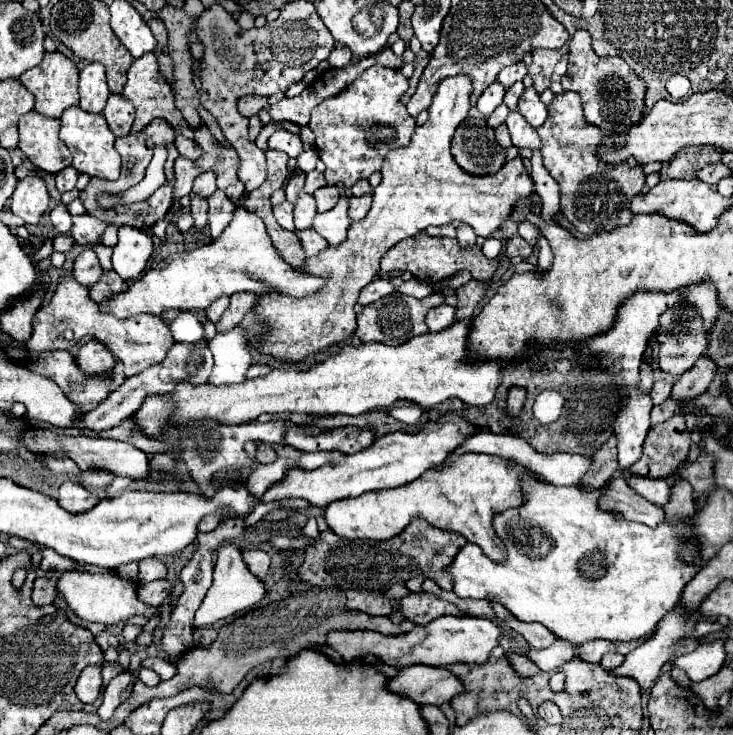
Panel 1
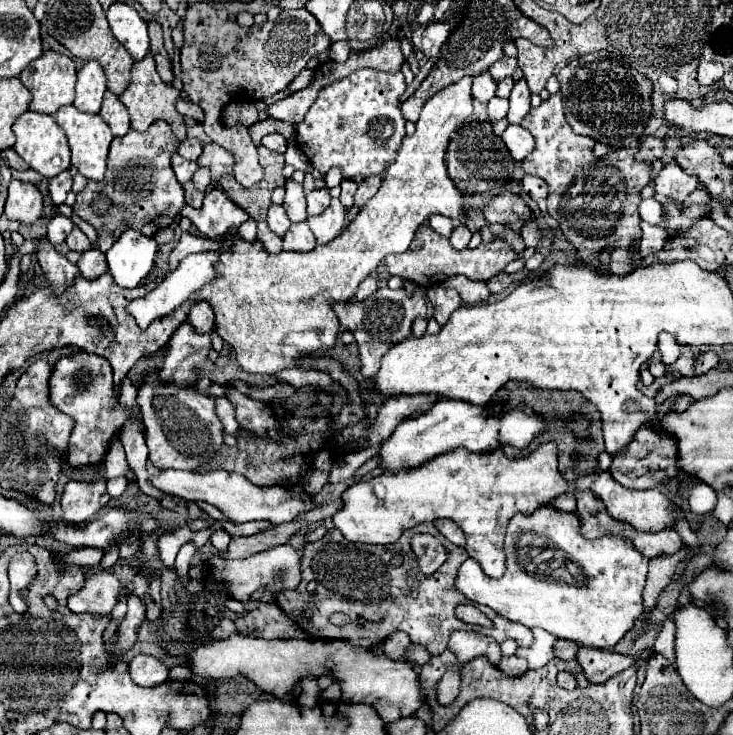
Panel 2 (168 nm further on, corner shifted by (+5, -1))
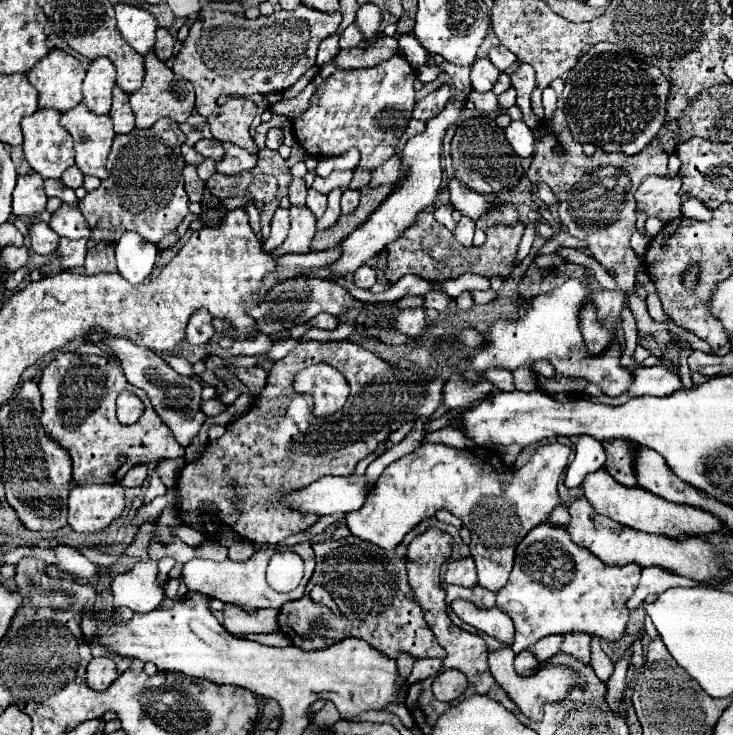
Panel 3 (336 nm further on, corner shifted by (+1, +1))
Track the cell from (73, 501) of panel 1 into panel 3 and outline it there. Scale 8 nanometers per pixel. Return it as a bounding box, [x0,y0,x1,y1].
[69,485,125,531]

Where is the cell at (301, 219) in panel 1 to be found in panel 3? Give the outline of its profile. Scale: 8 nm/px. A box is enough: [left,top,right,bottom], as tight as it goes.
[289,179,307,207]

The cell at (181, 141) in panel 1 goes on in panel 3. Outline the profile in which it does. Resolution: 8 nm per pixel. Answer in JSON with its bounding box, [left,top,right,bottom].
[193,139,223,161]

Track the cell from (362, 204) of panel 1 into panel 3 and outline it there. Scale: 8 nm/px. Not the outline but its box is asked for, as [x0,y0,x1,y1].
[371,155,401,187]

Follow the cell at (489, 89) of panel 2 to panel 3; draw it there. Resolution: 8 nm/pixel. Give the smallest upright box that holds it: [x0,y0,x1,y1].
[471,59,501,93]

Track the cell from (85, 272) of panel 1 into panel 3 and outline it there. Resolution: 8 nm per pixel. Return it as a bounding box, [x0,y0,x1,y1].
[83,243,115,275]

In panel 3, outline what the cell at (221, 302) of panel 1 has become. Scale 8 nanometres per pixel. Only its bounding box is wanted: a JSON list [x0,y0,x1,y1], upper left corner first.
[187,309,215,345]

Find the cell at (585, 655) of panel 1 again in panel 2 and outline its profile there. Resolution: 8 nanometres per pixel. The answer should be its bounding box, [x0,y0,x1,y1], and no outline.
[553,639,577,661]

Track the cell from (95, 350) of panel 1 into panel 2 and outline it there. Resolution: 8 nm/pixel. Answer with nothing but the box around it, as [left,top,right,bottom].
[49,351,131,467]

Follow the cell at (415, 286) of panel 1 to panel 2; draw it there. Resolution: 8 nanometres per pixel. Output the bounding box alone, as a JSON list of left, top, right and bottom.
[355,277,377,301]

